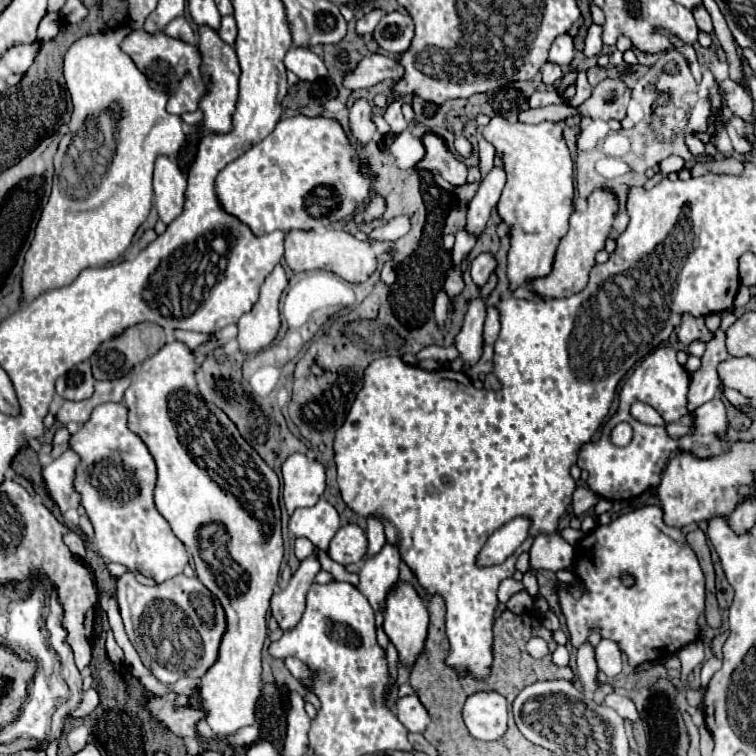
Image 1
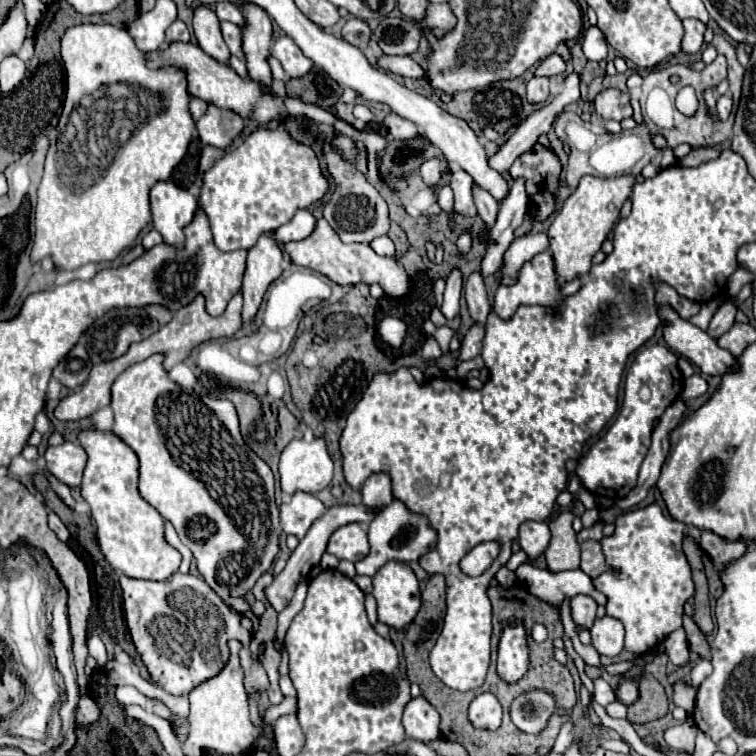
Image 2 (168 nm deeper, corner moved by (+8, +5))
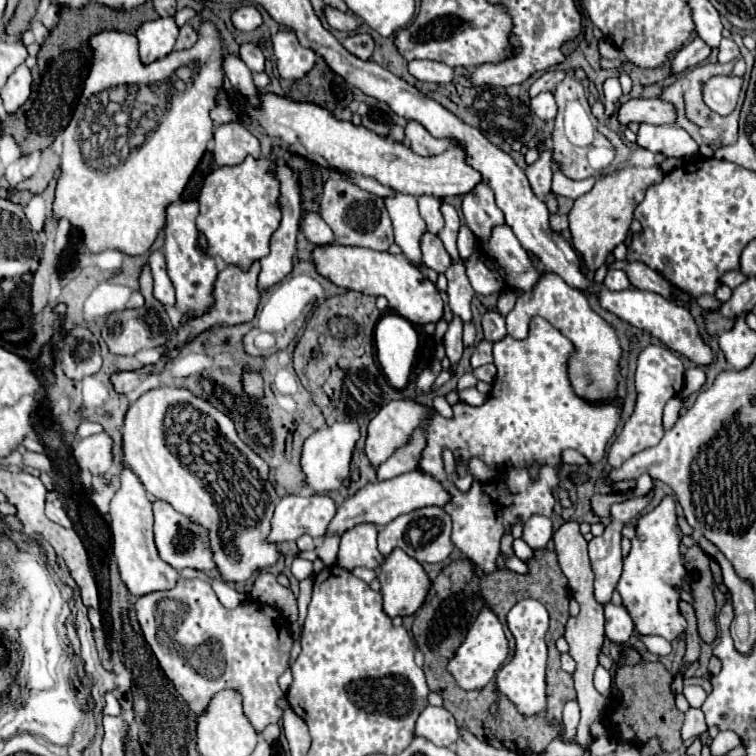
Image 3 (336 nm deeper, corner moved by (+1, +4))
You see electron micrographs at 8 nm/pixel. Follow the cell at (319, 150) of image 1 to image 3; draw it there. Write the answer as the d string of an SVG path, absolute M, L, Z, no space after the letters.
M248 157L244 163L212 171L200 189L200 215L196 219L198 231L206 237L204 253L220 257L226 265L236 265L248 271L250 265L268 253L270 235L280 225L278 209L280 185L272 177L272 161L262 157Z

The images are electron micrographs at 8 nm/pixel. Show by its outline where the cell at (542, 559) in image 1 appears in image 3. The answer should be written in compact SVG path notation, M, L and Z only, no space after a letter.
M532 515L528 521L524 521L524 533L522 539L532 549L542 549L552 539L552 521L544 515Z

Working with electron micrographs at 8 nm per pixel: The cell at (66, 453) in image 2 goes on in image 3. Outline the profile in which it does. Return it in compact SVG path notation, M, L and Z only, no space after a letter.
M102 431L98 435L82 439L82 443L74 447L74 455L78 455L76 459L80 469L90 471L92 475L104 475L114 461L112 447L114 447L112 437Z

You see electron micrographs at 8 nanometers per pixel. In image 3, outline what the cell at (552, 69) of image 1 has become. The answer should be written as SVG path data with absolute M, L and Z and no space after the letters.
M540 93L540 95L536 95L534 99L532 99L532 103L530 103L530 109L540 117L540 119L544 119L544 121L550 121L550 119L554 119L556 117L556 101L554 101L554 95L552 93Z

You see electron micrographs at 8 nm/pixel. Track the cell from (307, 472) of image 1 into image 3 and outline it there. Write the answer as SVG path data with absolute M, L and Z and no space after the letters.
M356 421L334 423L330 427L324 427L312 433L306 439L304 449L302 449L302 471L306 475L308 487L312 487L316 493L338 489L350 473L350 461L352 461L352 453L354 453L358 439L360 439L360 427Z

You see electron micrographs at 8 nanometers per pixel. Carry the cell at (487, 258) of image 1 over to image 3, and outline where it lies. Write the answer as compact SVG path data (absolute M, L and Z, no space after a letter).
M490 311L482 317L482 327L484 327L484 337L492 343L502 341L506 337L506 323L504 317L496 311Z

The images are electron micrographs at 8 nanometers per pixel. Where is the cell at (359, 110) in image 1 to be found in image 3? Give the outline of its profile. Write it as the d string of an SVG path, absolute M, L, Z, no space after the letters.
M336 175L324 183L324 193L320 199L320 215L328 223L328 227L334 231L338 245L388 251L388 247L394 243L392 223L390 223L388 211L384 209L382 199L368 191L362 191L360 187L352 185L350 181L344 181L340 175Z

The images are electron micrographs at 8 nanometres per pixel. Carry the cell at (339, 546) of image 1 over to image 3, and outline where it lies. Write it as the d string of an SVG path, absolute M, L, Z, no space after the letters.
M362 523L346 531L340 541L338 565L348 571L358 565L368 569L378 569L384 563L384 557L378 551L376 537L378 529L372 523Z

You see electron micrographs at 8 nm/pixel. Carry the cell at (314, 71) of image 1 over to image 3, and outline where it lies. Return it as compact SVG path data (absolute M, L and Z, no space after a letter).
M278 31L276 35L272 35L270 41L282 79L302 79L314 67L316 53L302 47L294 31Z

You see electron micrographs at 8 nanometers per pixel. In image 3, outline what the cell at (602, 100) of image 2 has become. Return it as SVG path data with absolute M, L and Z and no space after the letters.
M630 99L624 103L616 119L620 123L650 123L650 125L674 125L676 123L676 109L672 103L662 99Z

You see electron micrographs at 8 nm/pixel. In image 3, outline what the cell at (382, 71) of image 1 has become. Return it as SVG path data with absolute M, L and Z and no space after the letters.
M410 61L408 69L418 81L430 81L430 83L454 81L454 69L448 65L440 65L436 61Z

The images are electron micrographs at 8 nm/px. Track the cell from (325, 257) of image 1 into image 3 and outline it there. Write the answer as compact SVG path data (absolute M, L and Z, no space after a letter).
M324 245L316 247L312 255L316 269L320 275L328 277L332 283L344 289L352 289L364 295L384 295L394 311L398 311L404 319L416 325L426 325L426 323L438 323L444 315L444 303L440 297L440 291L436 285L420 273L418 267L408 265L408 259L400 255L390 255L390 253L380 253L372 249L352 249L352 247L342 247L342 245Z

